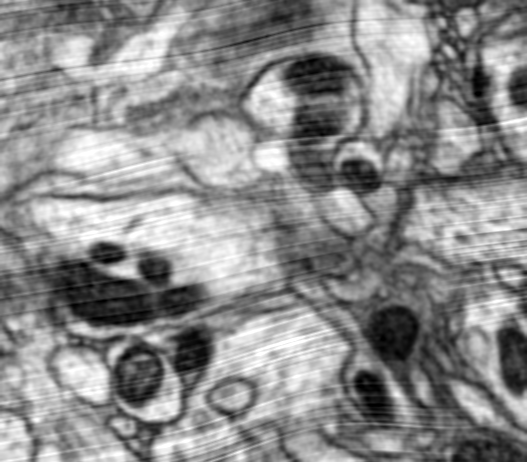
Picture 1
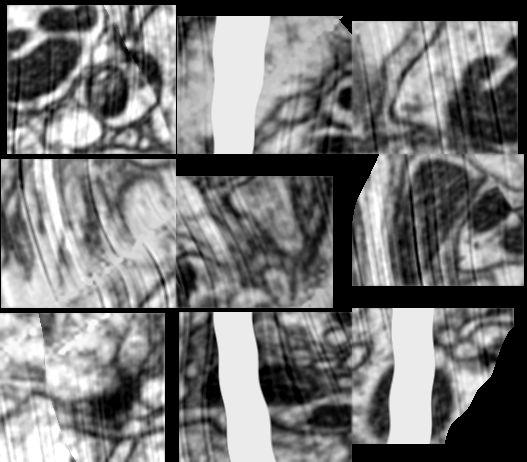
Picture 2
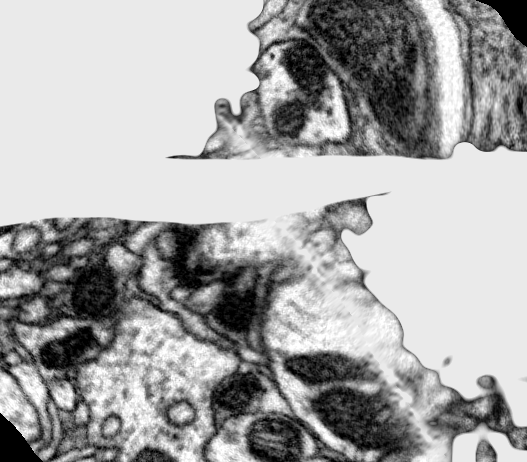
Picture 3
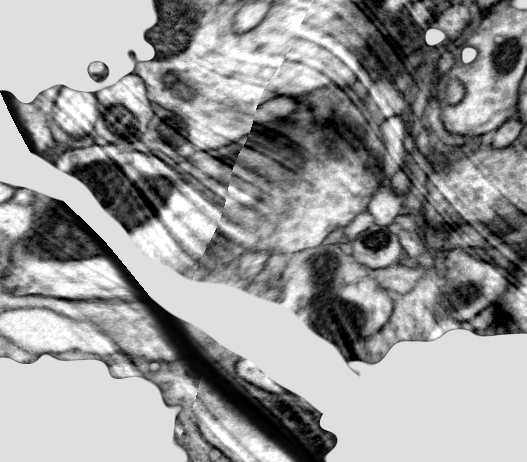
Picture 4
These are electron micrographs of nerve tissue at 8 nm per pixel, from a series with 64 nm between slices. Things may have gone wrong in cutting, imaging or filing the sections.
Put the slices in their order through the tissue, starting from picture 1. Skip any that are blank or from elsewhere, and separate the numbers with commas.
1, 2, 3, 4

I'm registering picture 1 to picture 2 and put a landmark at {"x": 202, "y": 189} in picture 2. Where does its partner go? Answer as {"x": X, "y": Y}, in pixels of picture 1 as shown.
{"x": 432, "y": 69}

